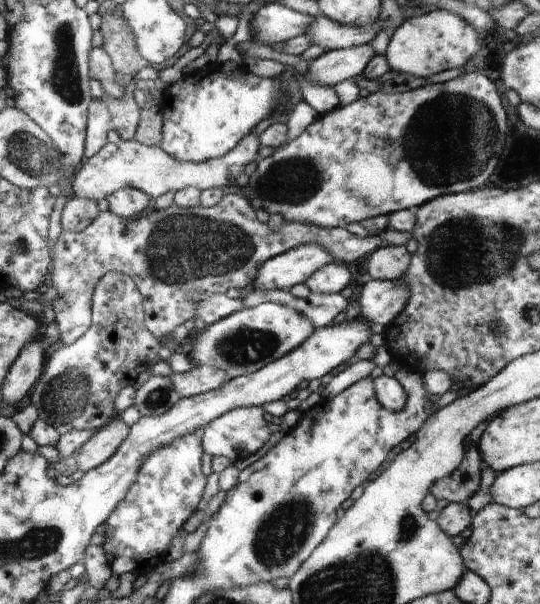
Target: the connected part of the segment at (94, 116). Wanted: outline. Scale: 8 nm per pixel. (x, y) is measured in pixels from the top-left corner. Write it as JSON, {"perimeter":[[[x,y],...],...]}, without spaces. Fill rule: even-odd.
{"perimeter":[[[91,100],[87,115],[85,159],[98,153],[108,143],[106,136],[112,128],[110,114],[101,100]]]}

